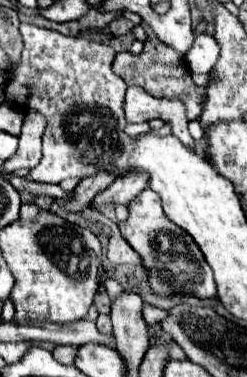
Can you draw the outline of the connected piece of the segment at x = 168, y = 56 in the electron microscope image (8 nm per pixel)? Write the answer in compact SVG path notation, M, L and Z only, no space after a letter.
M143 22L142 28L146 30L146 36L148 36L144 42L144 52L140 56L134 56L130 52L120 52L112 64L114 72L118 76L122 76L126 84L142 86L144 90L148 90L156 98L182 98L182 102L188 102L188 118L190 120L198 118L202 94L206 94L206 88L200 88L192 82L190 70L188 70L182 54L178 54L174 48L166 46L146 22Z

